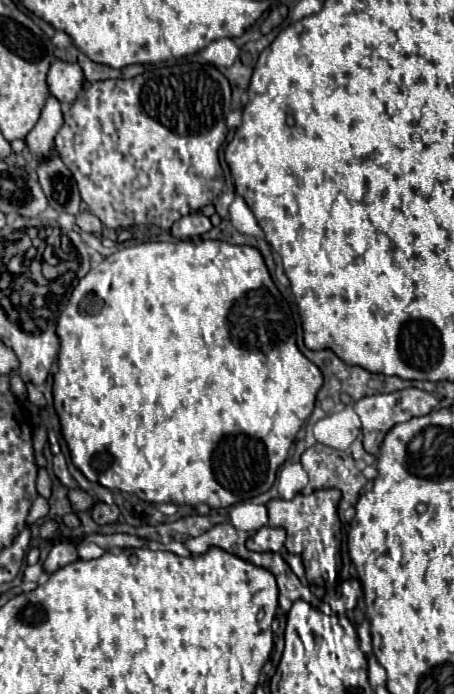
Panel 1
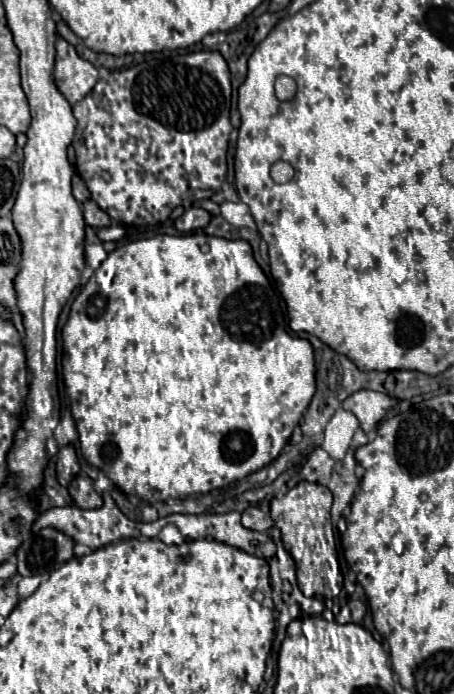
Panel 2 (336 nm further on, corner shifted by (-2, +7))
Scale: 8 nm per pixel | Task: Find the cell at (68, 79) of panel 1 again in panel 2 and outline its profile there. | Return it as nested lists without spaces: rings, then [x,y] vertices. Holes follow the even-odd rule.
[[[57,37],[55,49],[55,83],[65,99],[73,105],[95,87],[99,81],[99,71],[87,59],[81,59],[75,47],[65,39]]]

